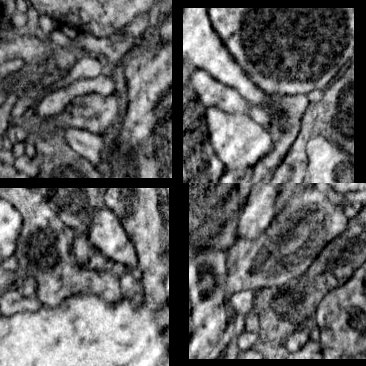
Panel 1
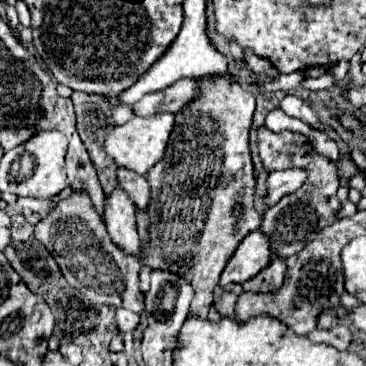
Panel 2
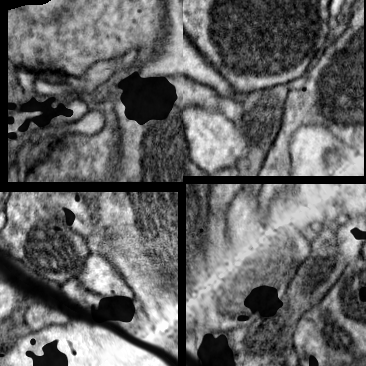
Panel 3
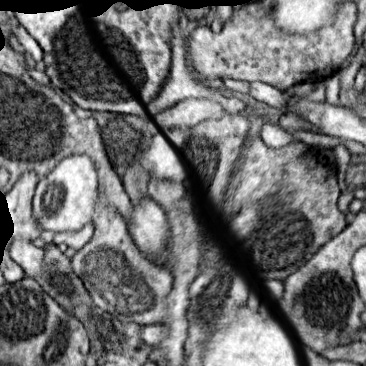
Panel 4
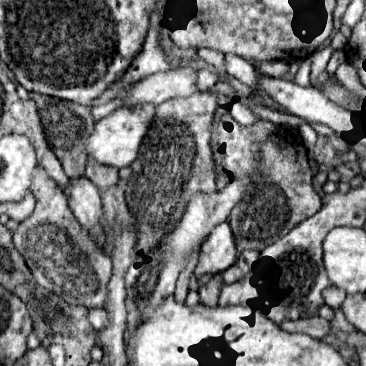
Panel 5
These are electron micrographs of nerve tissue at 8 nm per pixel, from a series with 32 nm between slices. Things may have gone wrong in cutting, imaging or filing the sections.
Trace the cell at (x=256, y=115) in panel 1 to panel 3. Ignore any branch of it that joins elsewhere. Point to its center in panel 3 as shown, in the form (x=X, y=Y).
(x=232, y=108)

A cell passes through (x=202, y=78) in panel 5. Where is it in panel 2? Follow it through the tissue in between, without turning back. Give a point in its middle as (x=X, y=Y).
(x=194, y=54)

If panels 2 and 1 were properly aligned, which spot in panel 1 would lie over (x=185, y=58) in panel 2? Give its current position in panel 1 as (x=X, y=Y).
(x=200, y=48)

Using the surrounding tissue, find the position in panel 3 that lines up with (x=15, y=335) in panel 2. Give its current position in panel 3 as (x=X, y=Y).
(x=334, y=350)

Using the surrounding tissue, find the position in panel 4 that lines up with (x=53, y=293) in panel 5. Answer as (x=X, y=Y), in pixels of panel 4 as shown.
(x=107, y=312)

